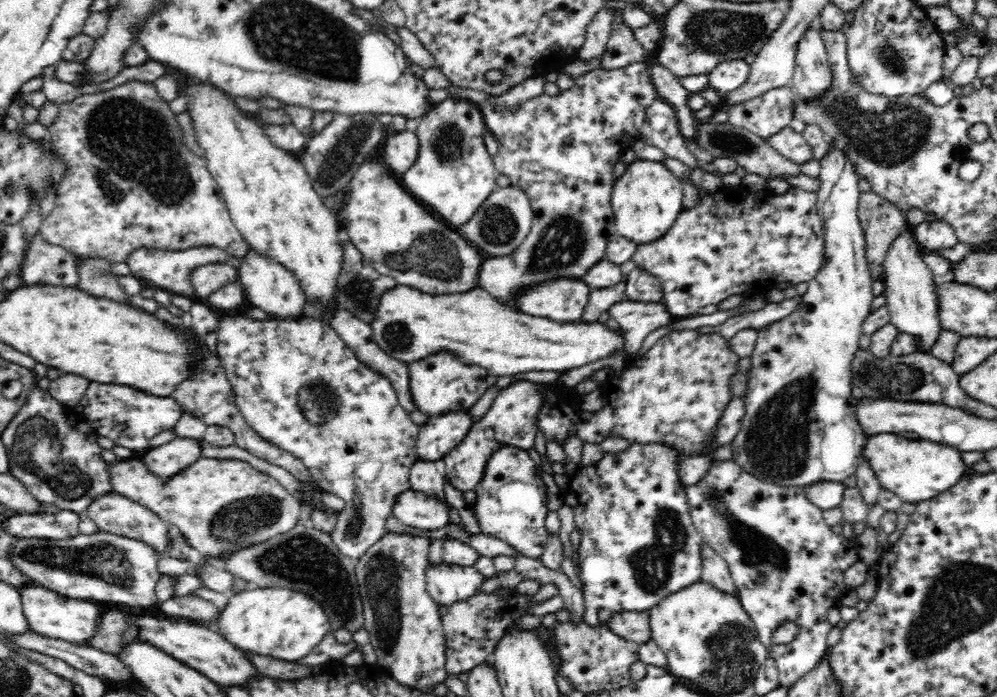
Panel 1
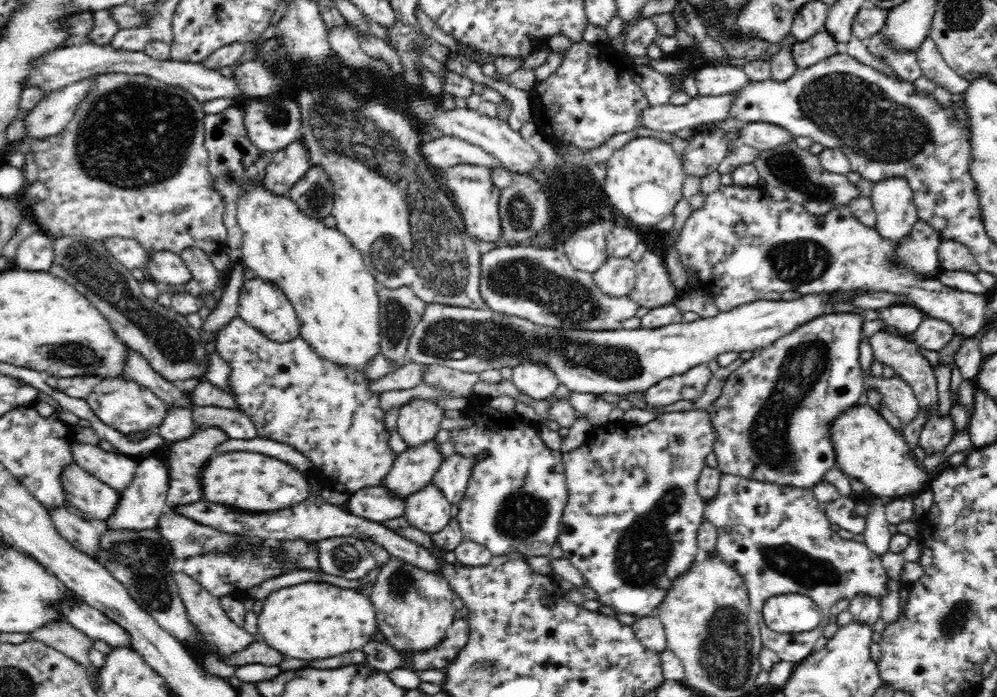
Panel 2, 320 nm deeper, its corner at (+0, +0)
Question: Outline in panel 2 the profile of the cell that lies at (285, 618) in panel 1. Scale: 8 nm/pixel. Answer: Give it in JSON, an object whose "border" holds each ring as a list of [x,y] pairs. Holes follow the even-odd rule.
{"border":[[[313,581],[288,586],[271,593],[265,599],[264,607],[258,615],[260,640],[272,648],[278,648],[277,652],[286,654],[286,657],[306,662],[338,656],[344,652],[363,651],[368,643],[374,641],[375,634],[379,631],[377,626],[376,609],[369,596],[360,590]]]}

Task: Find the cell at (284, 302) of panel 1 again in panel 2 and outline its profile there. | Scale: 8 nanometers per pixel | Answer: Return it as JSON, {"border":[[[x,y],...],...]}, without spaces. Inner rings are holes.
{"border":[[[258,277],[247,280],[240,289],[237,317],[278,343],[292,342],[299,337],[300,324],[292,303],[276,285]]]}

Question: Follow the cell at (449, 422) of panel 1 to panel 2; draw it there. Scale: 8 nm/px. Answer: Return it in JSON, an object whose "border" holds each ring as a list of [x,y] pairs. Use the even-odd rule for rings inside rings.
{"border":[[[434,439],[420,446],[407,447],[394,460],[380,485],[406,500],[431,482],[442,461],[440,445]]]}

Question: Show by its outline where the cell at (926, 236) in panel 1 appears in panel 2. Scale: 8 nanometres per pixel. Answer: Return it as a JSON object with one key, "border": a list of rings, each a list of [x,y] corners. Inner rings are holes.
{"border":[[[942,238],[937,250],[941,266],[946,271],[966,271],[973,275],[981,271],[974,254],[960,243]]]}

